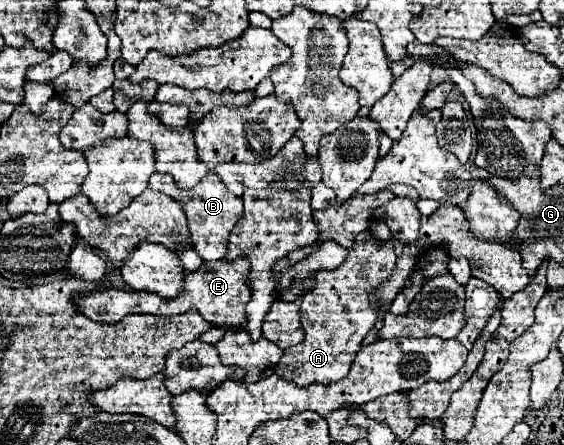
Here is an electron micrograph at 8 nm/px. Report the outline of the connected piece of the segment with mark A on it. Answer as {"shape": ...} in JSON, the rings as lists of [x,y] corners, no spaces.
{"shape":[[[371,232],[357,234],[355,244],[341,266],[337,266],[335,270],[317,272],[315,290],[305,294],[301,300],[301,322],[305,340],[283,354],[275,372],[299,386],[311,382],[329,384],[349,374],[349,368],[361,348],[365,334],[377,320],[379,304],[371,300],[371,294],[383,280],[389,278],[395,268],[395,260],[397,256],[391,240],[377,240]]]}

